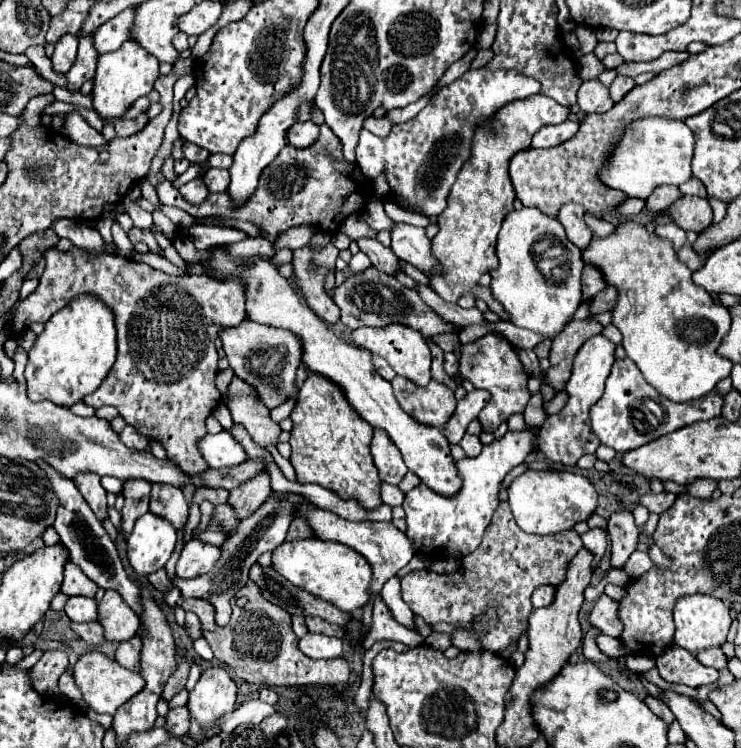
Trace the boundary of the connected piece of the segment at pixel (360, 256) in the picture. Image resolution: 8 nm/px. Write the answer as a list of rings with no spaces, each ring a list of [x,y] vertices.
[[[357,252],[357,254],[351,258],[351,262],[349,262],[349,268],[351,268],[353,272],[367,270],[369,266],[371,266],[371,260],[369,260],[369,256],[367,256],[365,252]]]

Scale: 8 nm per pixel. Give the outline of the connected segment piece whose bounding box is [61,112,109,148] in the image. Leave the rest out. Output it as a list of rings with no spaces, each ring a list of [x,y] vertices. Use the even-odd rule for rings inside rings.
[[[77,112],[67,114],[65,126],[61,128],[61,134],[69,136],[73,142],[79,142],[83,146],[105,146],[109,140],[101,134],[97,134]]]

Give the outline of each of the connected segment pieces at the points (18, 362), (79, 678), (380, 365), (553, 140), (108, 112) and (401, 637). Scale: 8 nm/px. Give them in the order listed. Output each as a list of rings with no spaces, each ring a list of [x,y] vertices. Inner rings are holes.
[[[17,346],[13,362],[15,362],[15,372],[13,372],[13,374],[15,374],[17,382],[25,384],[25,376],[23,376],[23,370],[25,370],[25,364],[27,364],[27,350],[23,350],[21,346]]]
[[[101,652],[83,654],[75,664],[73,678],[75,678],[79,690],[83,692],[83,698],[89,704],[89,708],[93,708],[95,712],[101,712],[101,714],[115,714],[115,710],[121,704],[125,704],[129,698],[139,694],[145,686],[145,680],[141,678],[139,672],[133,672],[133,670],[119,666],[115,660],[107,658]]]
[[[375,356],[375,358],[373,358],[373,364],[375,364],[377,374],[379,374],[379,376],[383,376],[385,380],[393,380],[393,378],[395,378],[395,372],[391,370],[391,366],[389,366],[389,364],[387,364],[383,358]]]
[[[565,120],[563,124],[555,126],[543,126],[535,136],[533,136],[533,148],[553,148],[563,142],[567,142],[575,132],[579,130],[579,122]]]
[[[125,40],[123,46],[111,54],[101,54],[97,60],[97,70],[93,76],[93,110],[99,114],[103,122],[113,122],[121,118],[131,104],[153,90],[155,76],[159,76],[159,60],[147,50],[143,50],[137,42]]]
[[[381,596],[375,600],[373,626],[367,634],[367,638],[363,640],[363,650],[369,650],[377,640],[395,640],[405,646],[421,646],[423,644],[423,636],[419,636],[417,632],[413,632],[393,620],[393,616],[387,610],[387,606],[383,604]]]

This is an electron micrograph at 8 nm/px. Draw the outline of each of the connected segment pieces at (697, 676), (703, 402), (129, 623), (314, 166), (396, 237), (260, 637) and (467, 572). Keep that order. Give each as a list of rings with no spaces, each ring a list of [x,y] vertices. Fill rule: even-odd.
[[[671,646],[657,656],[657,670],[663,680],[673,684],[685,684],[691,688],[715,684],[719,678],[719,672],[715,668],[699,664],[691,652],[679,646]]]
[[[623,358],[623,360],[615,360],[605,384],[605,392],[599,398],[599,402],[591,408],[591,422],[601,444],[613,448],[615,452],[627,452],[659,436],[665,436],[683,426],[689,426],[693,422],[721,416],[723,398],[725,394],[715,388],[699,400],[681,402],[681,404],[669,402],[651,384],[645,382],[645,378],[639,374],[639,368],[629,358]]]
[[[107,590],[97,604],[97,622],[103,626],[103,636],[109,642],[129,640],[135,636],[135,630],[139,630],[139,618],[131,614],[131,608],[115,590]]]
[[[321,124],[319,130],[321,134],[317,142],[313,142],[313,146],[309,146],[307,150],[295,150],[293,146],[285,146],[277,154],[277,158],[263,170],[257,192],[243,208],[233,208],[229,196],[225,194],[209,194],[207,200],[191,206],[179,194],[179,190],[171,186],[169,180],[157,184],[157,196],[163,204],[177,206],[195,218],[229,216],[237,220],[247,220],[255,224],[261,230],[261,238],[269,240],[271,244],[275,244],[279,234],[301,224],[311,224],[321,232],[333,234],[339,230],[345,218],[359,210],[365,210],[367,202],[373,196],[373,182],[363,176],[361,168],[355,162],[345,160],[343,146],[327,124]]]
[[[395,224],[391,230],[391,250],[425,276],[441,276],[443,272],[441,264],[435,262],[431,254],[431,240],[425,236],[425,228]]]
[[[249,580],[239,590],[239,596],[247,596],[247,606],[239,608],[233,604],[231,622],[223,628],[215,626],[215,614],[209,602],[191,598],[183,600],[183,610],[195,612],[203,626],[203,636],[215,652],[215,658],[225,666],[233,668],[235,674],[249,684],[265,686],[305,686],[305,684],[345,684],[349,680],[349,664],[343,658],[333,660],[311,660],[297,648],[297,636],[291,630],[291,614],[271,604],[259,592],[259,586]]]
[[[501,502],[485,530],[481,548],[487,556],[479,556],[477,548],[461,560],[461,566],[453,574],[438,574],[431,570],[409,572],[401,580],[401,594],[403,602],[425,622],[447,622],[475,632],[483,650],[501,654],[511,642],[527,632],[527,618],[533,612],[533,590],[543,584],[559,586],[565,580],[569,562],[583,548],[583,542],[575,530],[553,536],[527,534],[515,524],[509,504]]]

